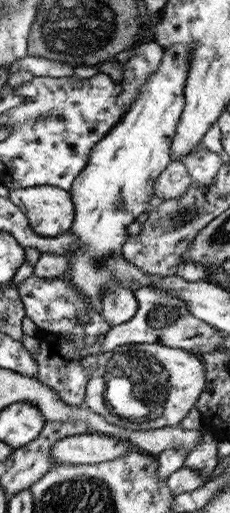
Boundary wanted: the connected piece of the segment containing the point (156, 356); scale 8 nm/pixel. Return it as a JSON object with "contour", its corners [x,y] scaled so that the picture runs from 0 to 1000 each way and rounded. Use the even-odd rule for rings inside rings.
{"contour":[[[543,671],[452,690],[404,692],[400,729],[374,756],[365,795],[448,811],[478,827],[557,838],[635,838],[783,828],[791,815],[843,795],[861,772],[900,749],[891,710],[813,682],[739,678],[704,671]]]}

